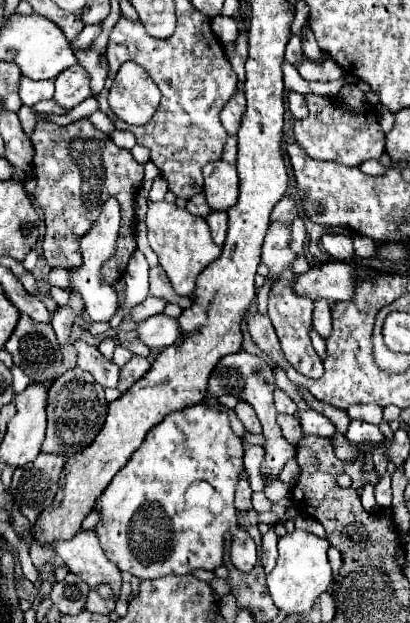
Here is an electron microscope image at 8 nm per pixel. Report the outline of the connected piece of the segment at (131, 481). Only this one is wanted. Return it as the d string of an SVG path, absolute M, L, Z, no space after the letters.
M195 404L195 406L189 406L187 410L177 410L173 414L169 414L169 418L165 418L161 424L157 424L153 430L149 430L145 442L141 444L139 450L133 452L133 456L129 458L129 462L123 466L123 470L119 474L115 474L115 478L109 482L109 486L105 488L105 492L99 496L95 508L103 514L103 520L101 524L95 528L97 536L99 536L99 542L107 554L107 558L121 570L121 572L129 572L137 578L143 578L143 580L153 580L153 578L161 578L161 576L167 576L167 574L189 574L197 568L203 568L203 570L215 570L223 564L223 552L225 552L225 534L229 532L233 536L233 546L231 546L231 562L243 570L243 572L249 572L253 568L257 561L257 549L256 544L251 538L247 536L245 532L239 532L237 528L237 513L235 506L233 506L233 494L235 494L235 484L237 484L237 478L243 470L243 442L241 438L237 438L229 426L229 420L227 420L227 414L225 412L215 412L215 410L209 410L205 408L203 404Z

